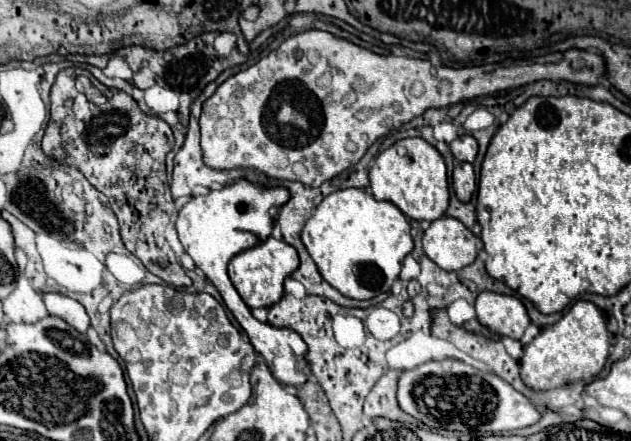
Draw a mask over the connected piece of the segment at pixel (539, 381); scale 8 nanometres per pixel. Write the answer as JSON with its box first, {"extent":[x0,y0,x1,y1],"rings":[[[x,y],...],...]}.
{"extent":[521,301,609,391],"rings":[[[577,301],[557,323],[541,329],[541,333],[525,347],[521,359],[521,381],[531,391],[549,391],[575,381],[591,381],[597,377],[609,355],[609,333],[605,315],[589,301]]]}

